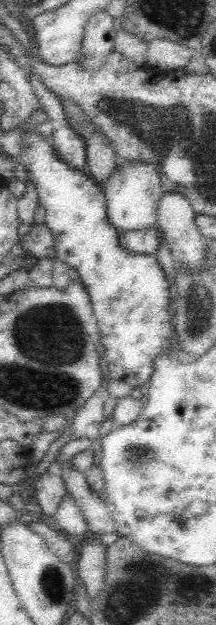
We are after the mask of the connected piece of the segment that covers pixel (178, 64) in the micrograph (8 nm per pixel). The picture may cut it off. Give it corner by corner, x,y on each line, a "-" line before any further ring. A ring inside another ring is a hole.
164,38
152,39
146,45
148,66
164,71
185,68
197,52
196,49
190,49

